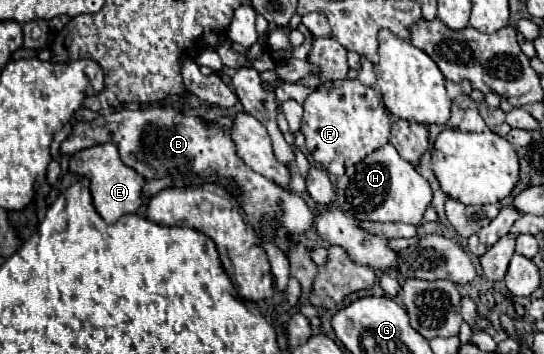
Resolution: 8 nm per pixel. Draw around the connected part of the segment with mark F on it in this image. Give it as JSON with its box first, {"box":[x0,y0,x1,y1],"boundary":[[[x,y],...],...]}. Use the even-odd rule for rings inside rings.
{"box":[300,80,392,176],"boundary":[[[332,80],[320,84],[304,102],[304,124],[300,132],[306,138],[306,150],[326,172],[342,176],[352,164],[388,144],[392,120],[382,104],[382,94],[358,80]]]}

